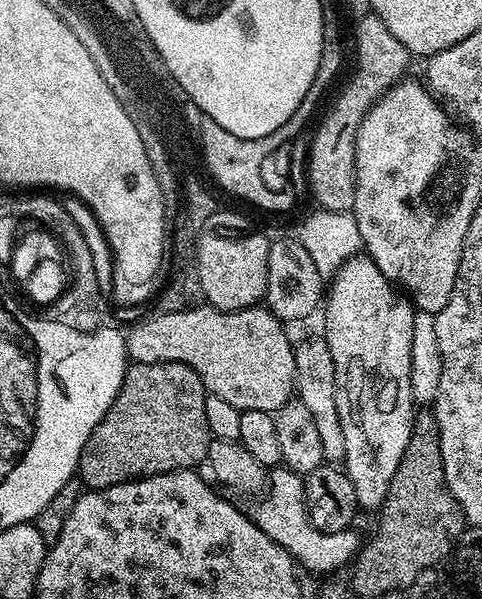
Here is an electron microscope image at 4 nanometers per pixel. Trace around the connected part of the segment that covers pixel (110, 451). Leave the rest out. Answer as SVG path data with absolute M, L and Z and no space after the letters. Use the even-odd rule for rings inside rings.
M130 363L116 401L112 401L100 425L92 429L80 453L76 475L81 480L83 488L99 491L117 483L127 483L129 479L159 475L165 471L189 471L197 468L199 466L197 463L205 464L212 436L208 425L204 422L203 402L204 388L200 377L188 365L183 363Z

